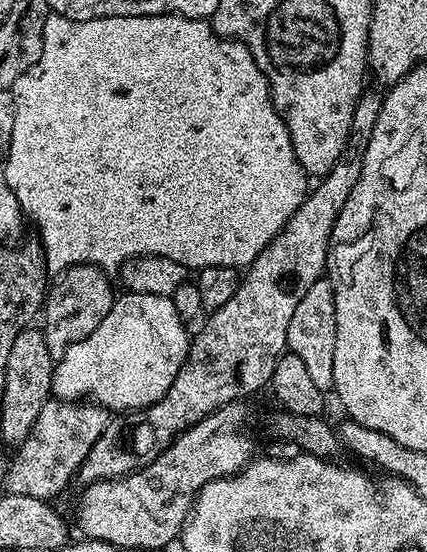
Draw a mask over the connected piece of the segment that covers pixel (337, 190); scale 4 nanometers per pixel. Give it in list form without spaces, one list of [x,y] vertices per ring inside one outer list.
[[[371,89],[364,90],[363,94],[359,96],[357,105],[353,109],[353,125],[349,129],[347,148],[343,150],[341,157],[337,157],[337,165],[333,165],[333,169],[329,169],[329,173],[322,176],[322,178],[316,182],[319,183],[316,187],[314,184],[314,186],[308,190],[307,196],[303,199],[303,204],[295,210],[293,217],[289,217],[289,221],[275,234],[271,244],[251,262],[250,267],[246,268],[245,274],[240,278],[237,293],[233,293],[233,297],[229,297],[229,301],[225,301],[225,305],[221,305],[217,310],[210,312],[210,314],[202,320],[202,323],[204,322],[203,328],[201,328],[196,335],[194,332],[193,338],[190,340],[187,348],[187,359],[183,362],[183,367],[177,373],[177,377],[173,377],[173,385],[169,385],[165,397],[161,397],[152,407],[146,408],[138,417],[132,418],[135,420],[132,421],[131,427],[125,428],[124,431],[115,431],[114,426],[108,425],[105,429],[105,433],[101,433],[101,437],[97,437],[97,442],[93,444],[93,449],[89,449],[89,457],[85,457],[85,461],[78,469],[77,479],[78,482],[81,481],[80,484],[86,485],[94,483],[96,479],[119,479],[122,475],[132,475],[134,471],[140,471],[142,467],[149,465],[155,458],[162,455],[165,448],[167,448],[182,431],[188,431],[195,423],[200,423],[202,419],[209,417],[209,413],[213,413],[225,405],[250,400],[250,395],[257,394],[262,387],[264,390],[264,388],[270,384],[271,378],[273,377],[273,369],[277,369],[277,361],[288,350],[287,334],[289,333],[289,320],[293,318],[293,313],[297,309],[301,297],[305,297],[305,293],[309,293],[309,285],[313,285],[319,279],[324,278],[327,269],[327,251],[331,248],[331,230],[337,221],[337,217],[341,213],[341,209],[345,205],[345,201],[349,197],[349,193],[353,193],[353,185],[357,185],[357,181],[361,177],[361,169],[365,165],[365,153],[363,151],[369,149],[369,137],[373,137],[373,125],[377,125],[377,117],[381,113],[382,108],[383,95],[380,94],[380,92],[371,91]]]

